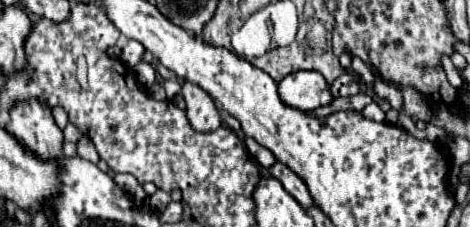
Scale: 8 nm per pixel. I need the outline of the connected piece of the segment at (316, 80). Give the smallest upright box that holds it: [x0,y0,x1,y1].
[277,71,333,109]

